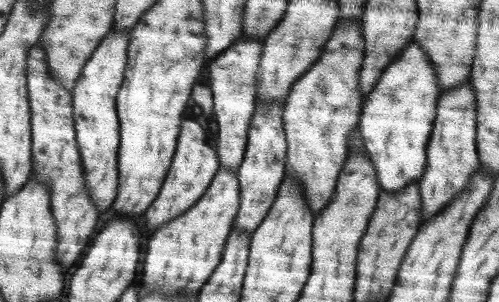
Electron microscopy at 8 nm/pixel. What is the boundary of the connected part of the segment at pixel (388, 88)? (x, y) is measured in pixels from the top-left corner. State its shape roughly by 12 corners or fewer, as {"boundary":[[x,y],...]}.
{"boundary":[[413,40],[366,96],[379,192],[420,182],[441,96]]}

